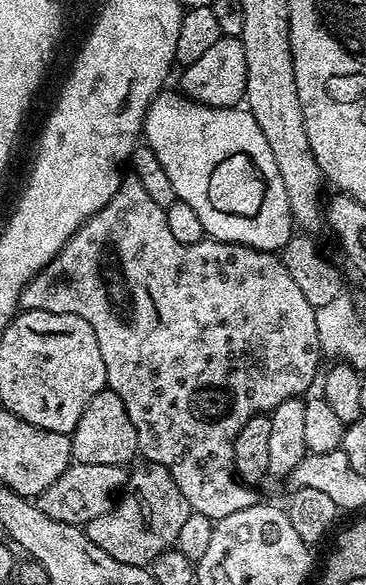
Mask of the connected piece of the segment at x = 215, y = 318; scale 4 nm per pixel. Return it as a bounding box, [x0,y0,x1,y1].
[20,179,322,522]

